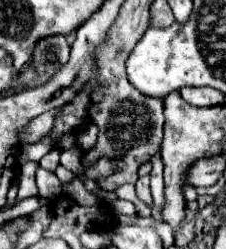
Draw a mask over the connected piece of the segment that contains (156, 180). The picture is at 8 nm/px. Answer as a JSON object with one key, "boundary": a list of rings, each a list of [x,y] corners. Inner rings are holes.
{"boundary":[[[158,157],[152,159],[152,171],[150,171],[150,187],[152,187],[152,195],[154,195],[154,203],[152,203],[152,217],[162,221],[162,217],[158,215],[158,207],[162,207],[162,191],[164,191],[164,179],[162,179],[162,161]]]}

